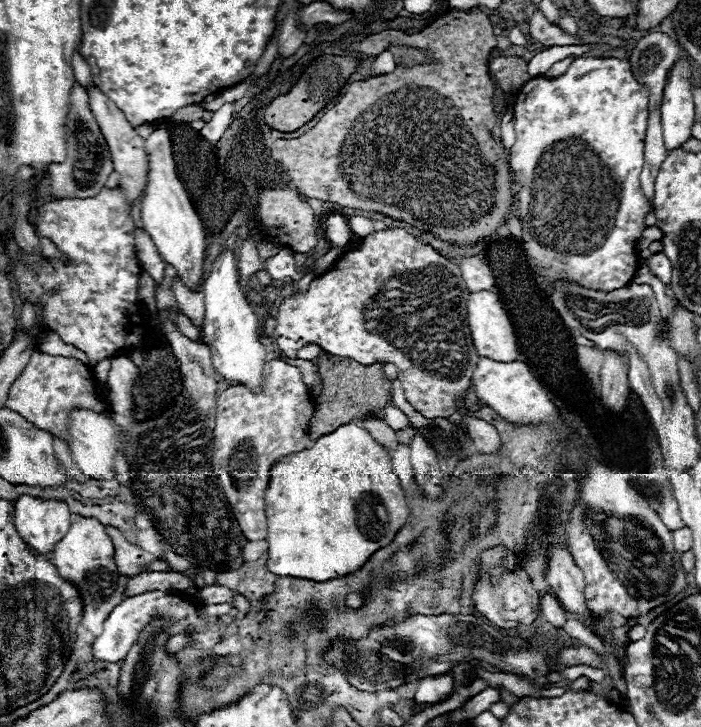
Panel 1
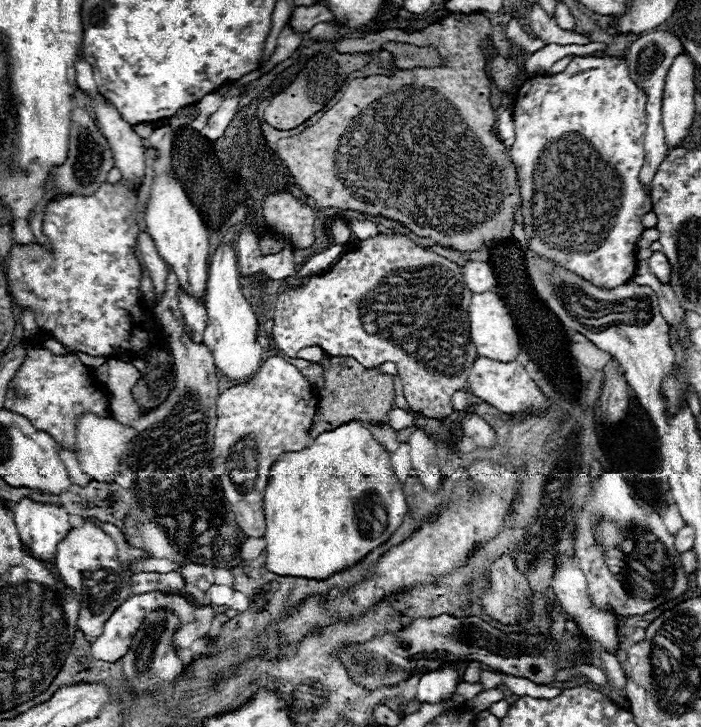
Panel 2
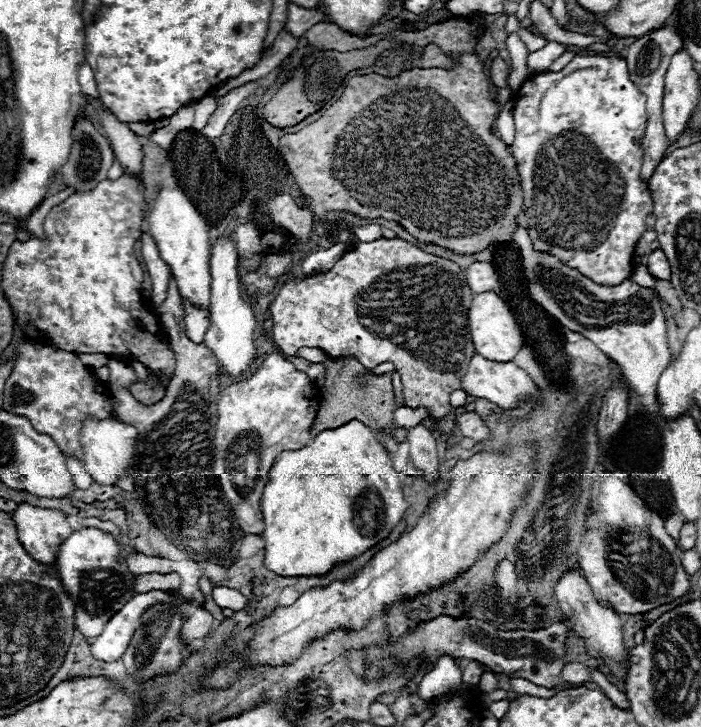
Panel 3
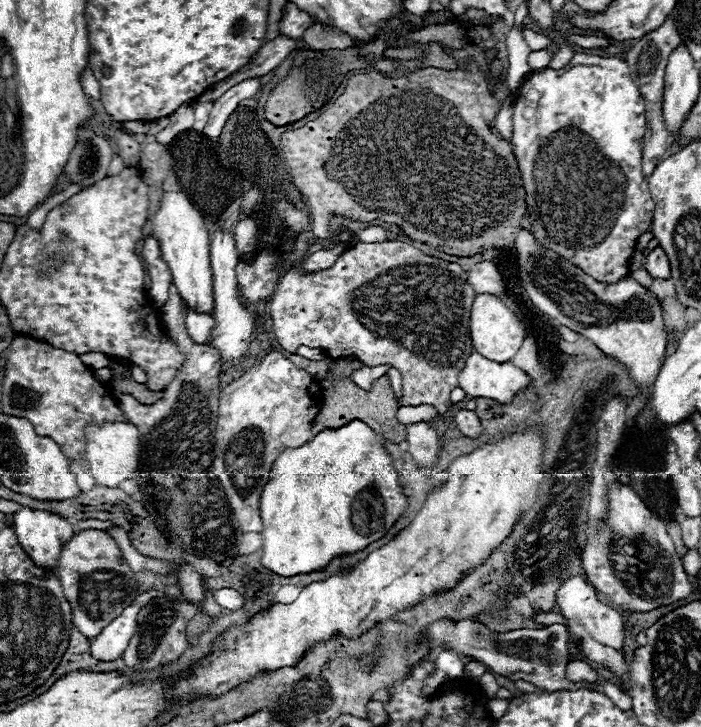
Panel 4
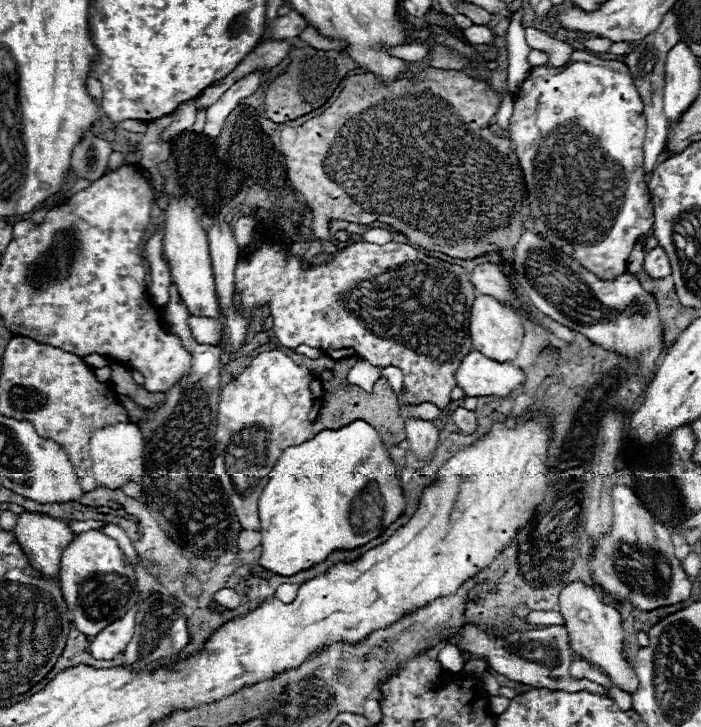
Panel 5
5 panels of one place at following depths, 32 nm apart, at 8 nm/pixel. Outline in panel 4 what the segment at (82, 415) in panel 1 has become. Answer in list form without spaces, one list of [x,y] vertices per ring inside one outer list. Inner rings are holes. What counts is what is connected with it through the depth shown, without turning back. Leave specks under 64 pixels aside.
[[[104,422],[104,424],[88,424],[86,434],[86,460],[88,472],[92,478],[102,484],[116,488],[122,480],[132,478],[138,470],[138,454],[140,454],[140,432],[136,426],[126,422]]]

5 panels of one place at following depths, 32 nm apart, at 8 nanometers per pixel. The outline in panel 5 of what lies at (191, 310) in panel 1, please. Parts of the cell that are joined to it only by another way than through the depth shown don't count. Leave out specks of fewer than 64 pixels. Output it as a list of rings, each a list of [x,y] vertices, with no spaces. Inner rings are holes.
[[[190,314],[188,326],[194,340],[200,340],[200,344],[216,344],[220,340],[220,322],[216,318]]]

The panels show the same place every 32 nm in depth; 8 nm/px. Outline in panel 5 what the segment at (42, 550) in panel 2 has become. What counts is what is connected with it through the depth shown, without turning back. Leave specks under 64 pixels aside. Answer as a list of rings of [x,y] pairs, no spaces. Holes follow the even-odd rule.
[[[24,510],[16,516],[14,534],[28,562],[40,570],[44,578],[56,578],[62,550],[74,538],[70,526],[48,514]]]

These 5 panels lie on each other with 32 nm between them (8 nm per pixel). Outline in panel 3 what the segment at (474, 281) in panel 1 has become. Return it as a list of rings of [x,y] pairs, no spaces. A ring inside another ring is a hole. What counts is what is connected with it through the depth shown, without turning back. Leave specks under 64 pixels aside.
[[[474,262],[466,270],[466,284],[472,288],[472,292],[498,292],[500,290],[500,280],[498,274],[494,272],[492,264],[488,262]]]

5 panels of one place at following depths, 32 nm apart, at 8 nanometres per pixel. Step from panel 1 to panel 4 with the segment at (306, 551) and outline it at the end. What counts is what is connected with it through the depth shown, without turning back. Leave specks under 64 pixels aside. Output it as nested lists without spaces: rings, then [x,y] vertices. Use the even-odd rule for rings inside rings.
[[[352,420],[338,430],[322,430],[312,442],[284,450],[270,470],[270,480],[260,498],[260,518],[264,524],[262,566],[280,576],[322,570],[334,558],[360,552],[370,542],[384,538],[390,526],[400,520],[406,506],[408,502],[392,466],[392,456],[370,426]]]

